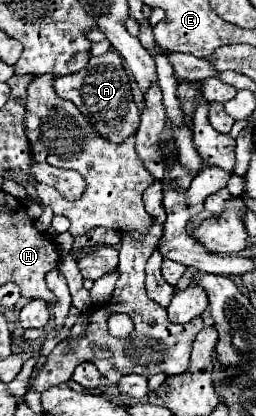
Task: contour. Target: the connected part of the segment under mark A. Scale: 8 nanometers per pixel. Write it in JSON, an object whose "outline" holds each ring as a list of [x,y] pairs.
{"outline":[[[111,50],[103,56],[89,58],[89,64],[83,70],[79,70],[77,74],[71,74],[71,76],[55,78],[53,86],[61,98],[71,100],[79,108],[79,112],[89,120],[89,124],[93,126],[97,136],[101,136],[113,144],[121,144],[137,132],[141,114],[133,102],[129,78],[125,74],[125,68],[123,68],[117,52]]]}

